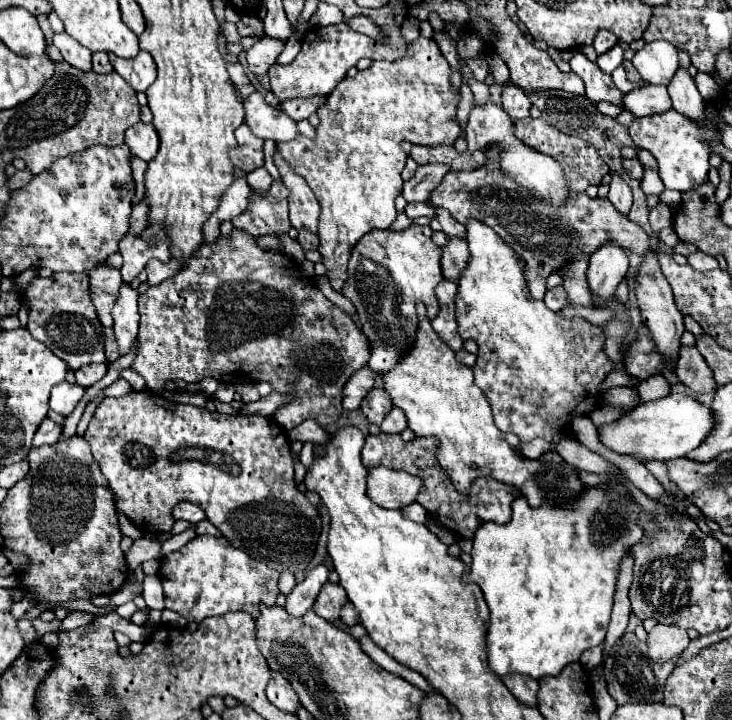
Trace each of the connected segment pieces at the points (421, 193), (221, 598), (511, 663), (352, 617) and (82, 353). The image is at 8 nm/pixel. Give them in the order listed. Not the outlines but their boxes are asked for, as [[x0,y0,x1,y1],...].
[[403,164,449,202],[159,536,279,623],[467,488,643,680],[341,604,361,628],[23,272,105,370]]

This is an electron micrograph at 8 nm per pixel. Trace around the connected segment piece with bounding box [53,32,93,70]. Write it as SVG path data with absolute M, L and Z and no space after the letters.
M59 32L53 36L53 46L59 48L65 62L79 70L91 70L91 50L81 46L75 38L71 38L67 32Z

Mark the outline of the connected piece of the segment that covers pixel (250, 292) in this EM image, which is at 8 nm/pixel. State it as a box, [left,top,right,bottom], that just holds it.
[131,228,369,430]

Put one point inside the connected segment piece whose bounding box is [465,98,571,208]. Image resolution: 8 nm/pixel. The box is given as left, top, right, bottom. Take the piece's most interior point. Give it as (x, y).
(489, 128)

